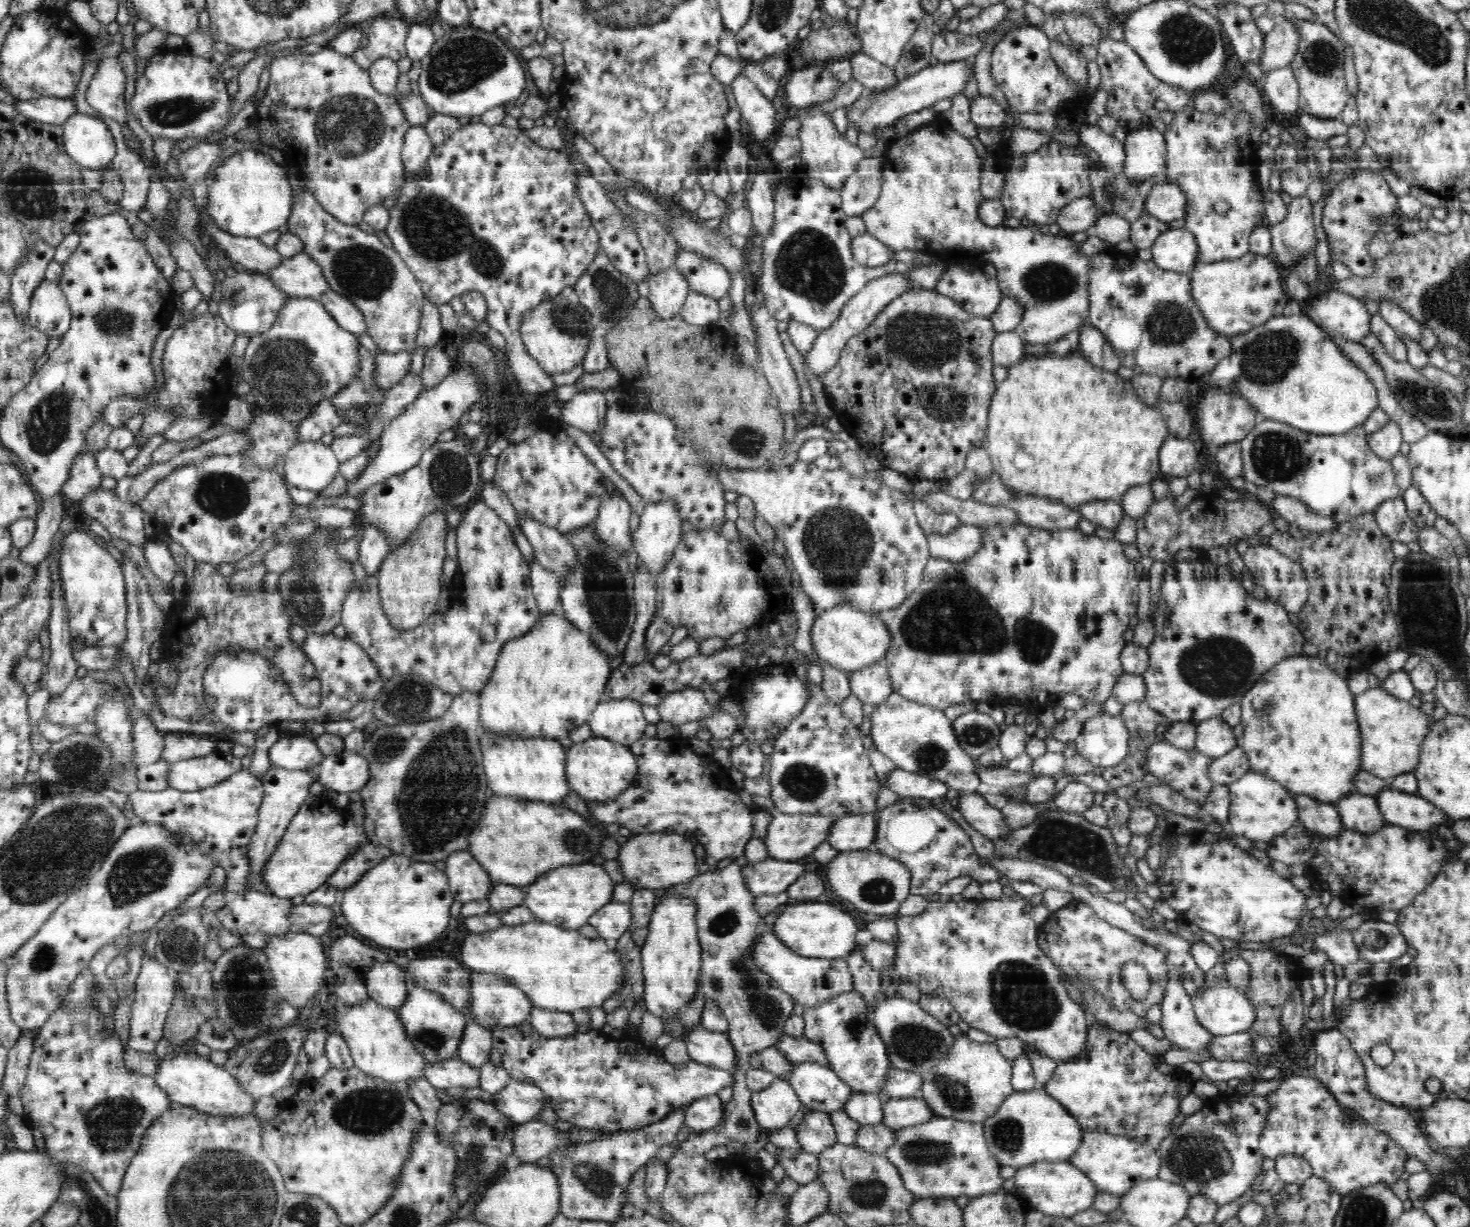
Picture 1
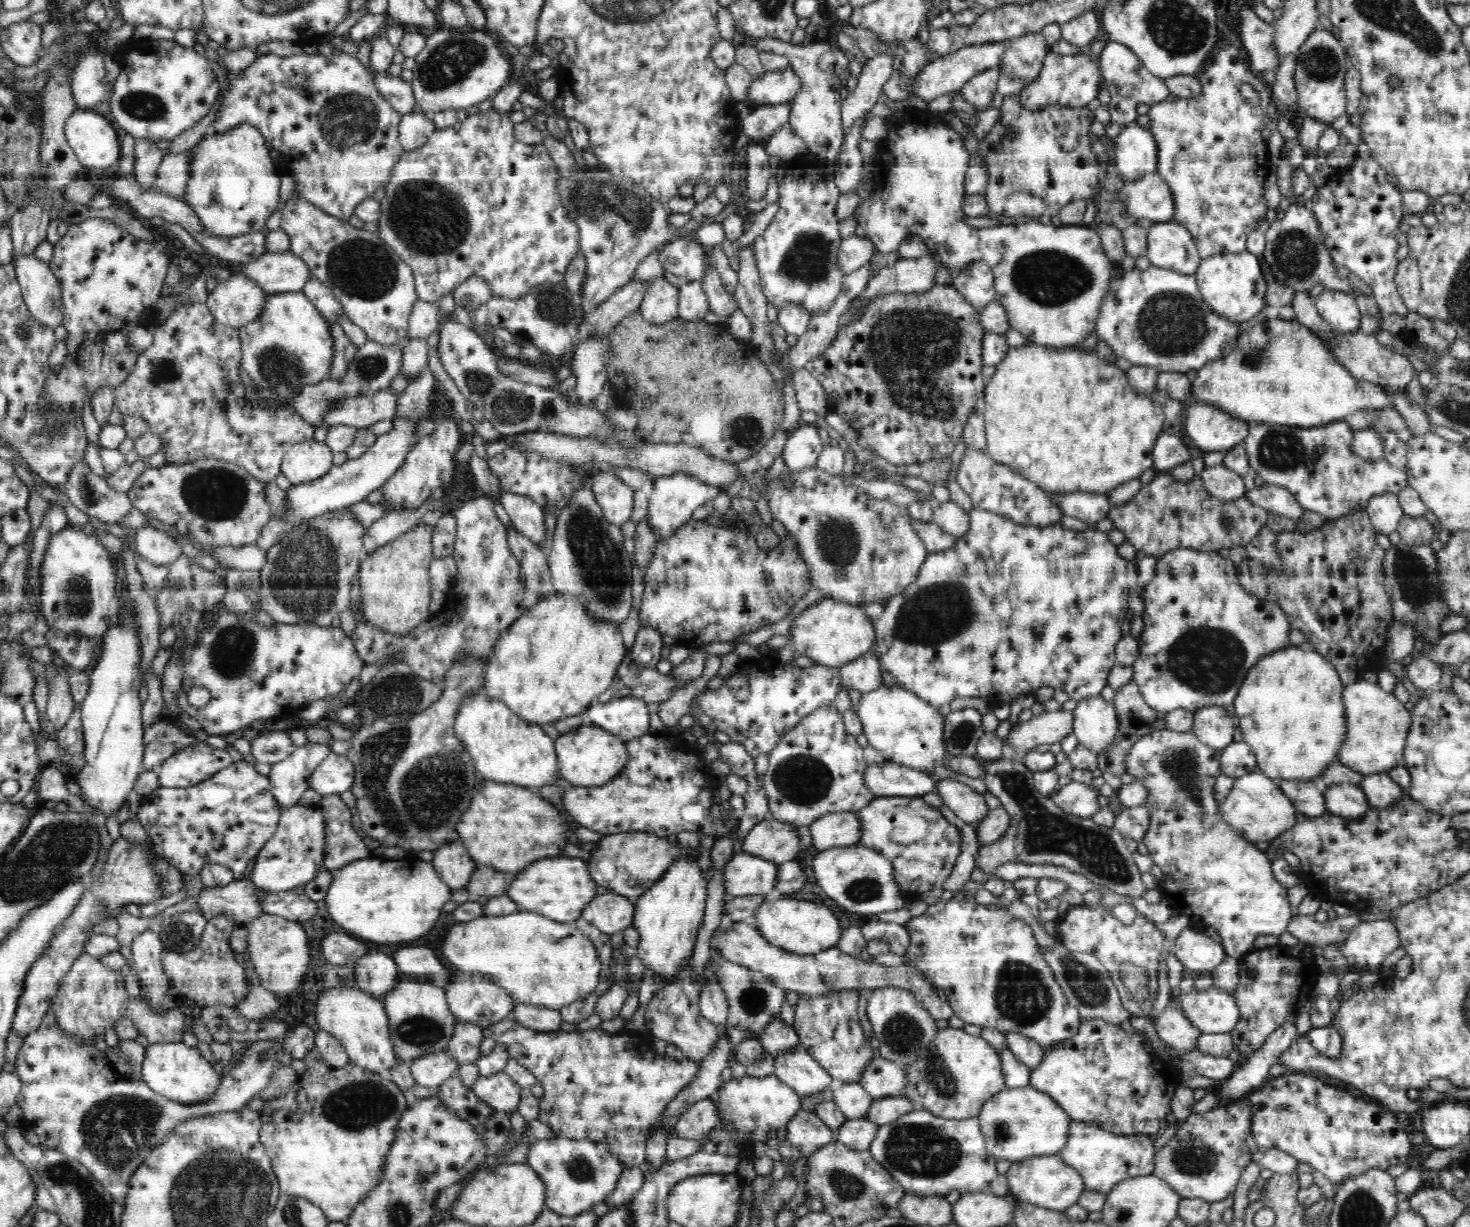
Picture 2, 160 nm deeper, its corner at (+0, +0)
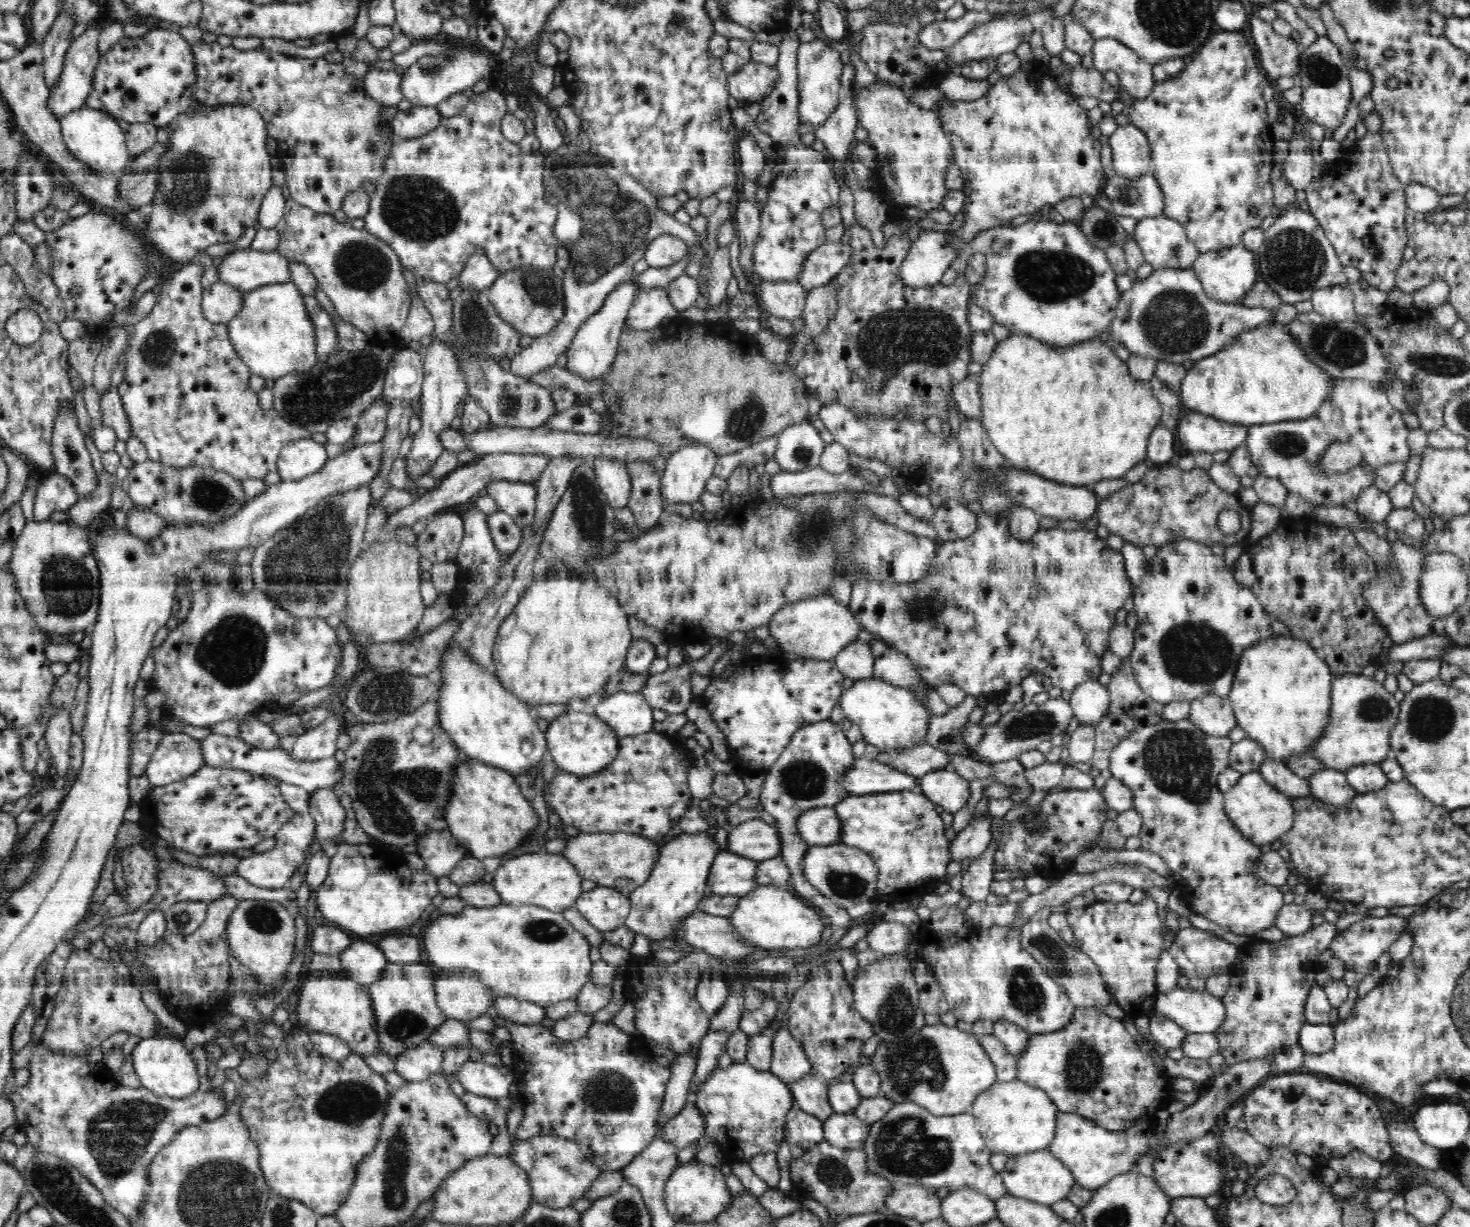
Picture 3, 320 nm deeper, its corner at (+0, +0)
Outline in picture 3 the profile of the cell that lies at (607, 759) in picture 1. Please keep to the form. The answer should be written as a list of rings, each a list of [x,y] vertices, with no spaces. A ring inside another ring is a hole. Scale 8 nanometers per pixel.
[[[564,712],[545,731],[548,752],[557,766],[570,774],[595,775],[610,766],[617,757],[619,736],[595,714]]]

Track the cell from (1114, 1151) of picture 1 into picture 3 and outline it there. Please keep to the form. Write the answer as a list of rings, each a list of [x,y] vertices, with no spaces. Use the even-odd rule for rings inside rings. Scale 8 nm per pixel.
[[[1060,1111],[1057,1114],[1056,1136],[1048,1150],[1072,1171],[1076,1185],[1084,1189],[1096,1190],[1115,1176],[1135,1170],[1140,1157],[1149,1150],[1154,1135],[1143,1119],[1136,1120],[1128,1130],[1111,1132],[1083,1116]]]

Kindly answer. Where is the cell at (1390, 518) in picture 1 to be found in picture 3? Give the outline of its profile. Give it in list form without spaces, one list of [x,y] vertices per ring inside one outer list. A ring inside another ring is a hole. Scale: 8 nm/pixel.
[[[1374,486],[1364,489],[1354,502],[1354,508],[1359,515],[1370,522],[1381,522],[1384,524],[1385,516],[1394,509],[1391,498],[1387,492]]]

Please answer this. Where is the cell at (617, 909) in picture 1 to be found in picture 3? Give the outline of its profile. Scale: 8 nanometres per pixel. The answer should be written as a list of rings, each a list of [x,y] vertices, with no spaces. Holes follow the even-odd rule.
[[[603,886],[582,891],[574,905],[590,924],[602,932],[624,926],[631,908],[628,895]]]

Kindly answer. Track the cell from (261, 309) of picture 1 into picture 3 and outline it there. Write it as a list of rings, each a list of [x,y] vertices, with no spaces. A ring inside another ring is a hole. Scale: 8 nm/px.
[[[215,282],[203,292],[204,318],[213,323],[227,323],[236,317],[236,314],[240,314],[240,308],[244,304],[244,294],[246,294],[244,290],[231,284]]]

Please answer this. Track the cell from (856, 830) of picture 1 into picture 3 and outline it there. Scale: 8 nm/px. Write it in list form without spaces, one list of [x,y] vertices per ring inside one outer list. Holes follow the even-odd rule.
[[[818,807],[804,811],[799,816],[796,828],[804,842],[823,847],[839,842],[841,824],[835,807]]]

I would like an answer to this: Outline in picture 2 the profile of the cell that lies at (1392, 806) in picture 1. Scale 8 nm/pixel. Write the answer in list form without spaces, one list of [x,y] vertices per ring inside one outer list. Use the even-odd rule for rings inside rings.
[[[1386,772],[1362,775],[1362,782],[1358,784],[1358,787],[1368,797],[1369,806],[1376,808],[1394,804],[1402,799],[1406,792],[1392,778],[1388,777]]]

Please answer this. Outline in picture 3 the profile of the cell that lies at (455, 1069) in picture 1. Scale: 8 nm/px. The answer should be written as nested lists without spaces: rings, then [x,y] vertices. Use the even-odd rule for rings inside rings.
[[[428,1040],[393,1059],[395,1072],[400,1076],[407,1081],[421,1081],[440,1072],[443,1050]]]

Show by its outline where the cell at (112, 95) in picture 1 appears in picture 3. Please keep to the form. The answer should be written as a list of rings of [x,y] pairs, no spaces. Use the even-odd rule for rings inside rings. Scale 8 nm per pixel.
[[[93,20],[82,35],[72,40],[71,47],[66,51],[63,69],[58,77],[59,81],[51,88],[47,98],[47,109],[57,119],[73,110],[84,107],[86,98],[92,92],[94,71],[96,66],[99,65],[98,61],[102,56],[98,50],[98,39],[102,27],[103,25],[100,26],[100,21]]]

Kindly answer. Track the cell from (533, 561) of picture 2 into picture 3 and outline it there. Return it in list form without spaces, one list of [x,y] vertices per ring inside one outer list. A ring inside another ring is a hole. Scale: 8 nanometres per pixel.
[[[504,511],[486,515],[486,522],[495,547],[502,553],[511,554],[521,545],[522,530],[516,521]]]

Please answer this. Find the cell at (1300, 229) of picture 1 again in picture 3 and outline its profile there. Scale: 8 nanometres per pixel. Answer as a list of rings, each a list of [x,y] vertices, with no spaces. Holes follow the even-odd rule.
[[[1288,208],[1286,214],[1279,215],[1274,225],[1265,231],[1264,245],[1255,253],[1260,279],[1270,285],[1282,303],[1295,305],[1308,301],[1315,290],[1334,285],[1346,286],[1348,282],[1342,271],[1344,265],[1326,238],[1318,219],[1300,208]]]

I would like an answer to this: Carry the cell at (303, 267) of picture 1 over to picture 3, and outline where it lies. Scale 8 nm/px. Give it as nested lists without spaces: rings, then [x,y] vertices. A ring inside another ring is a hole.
[[[234,249],[216,260],[218,280],[240,290],[264,286],[264,284],[290,283],[290,260],[279,252],[252,249]]]

